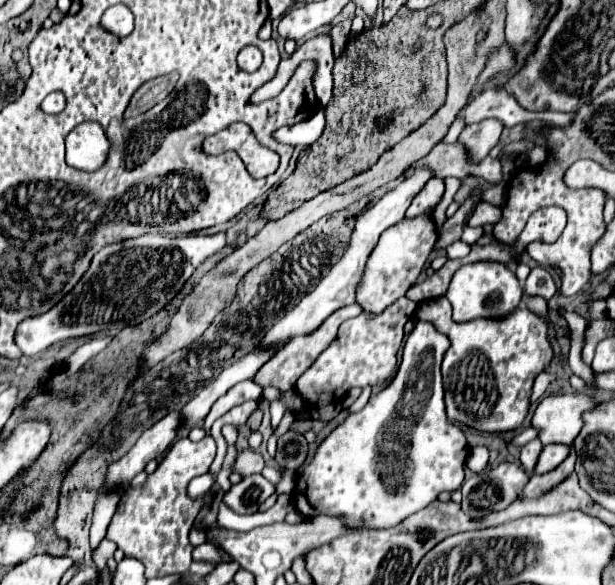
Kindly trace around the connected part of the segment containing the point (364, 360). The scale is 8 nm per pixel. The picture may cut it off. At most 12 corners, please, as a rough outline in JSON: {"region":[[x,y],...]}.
{"region":[[415,301],[341,323],[299,377],[311,407],[353,387],[385,387],[397,371]]}

